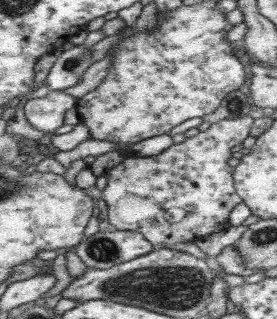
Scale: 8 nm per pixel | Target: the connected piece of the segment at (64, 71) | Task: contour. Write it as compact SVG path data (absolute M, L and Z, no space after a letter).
M84 45L63 50L47 75L48 88L61 91L81 82L86 70L95 62L91 56L91 48Z

